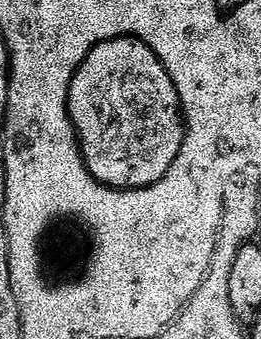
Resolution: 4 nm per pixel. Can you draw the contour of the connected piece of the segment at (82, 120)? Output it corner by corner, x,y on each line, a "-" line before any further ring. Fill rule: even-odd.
119,36
116,39
109,39
103,43
99,43
90,54
87,55
85,61
79,67
78,72
74,75
70,89
67,94
67,110
70,113
71,123
75,127
76,135
81,137
81,145
85,148
88,166
93,169
107,187
117,188
119,190
135,190
137,188
145,188
157,181
163,179
165,173
173,165
173,161
180,153
180,145
186,135
185,120
181,112
181,104
179,94
176,91
175,82
169,77
168,71
161,65
160,59
153,53
151,47
145,46
140,39
134,37

